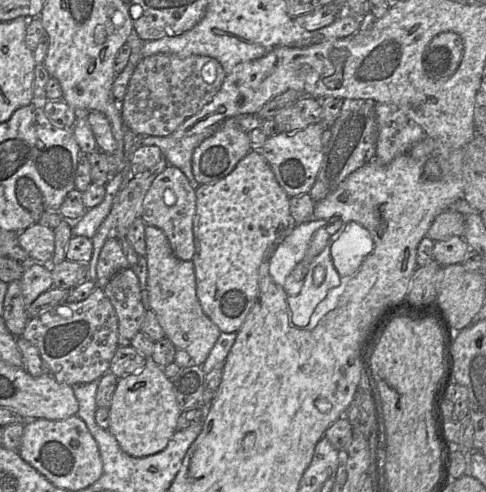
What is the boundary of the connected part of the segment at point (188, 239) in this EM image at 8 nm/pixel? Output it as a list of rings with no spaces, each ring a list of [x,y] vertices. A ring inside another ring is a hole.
[[[168,165],[151,184],[142,205],[141,219],[146,225],[159,228],[166,235],[171,249],[176,257],[180,260],[191,260],[195,253],[195,242],[193,235],[193,221],[196,212],[196,190],[194,190],[184,173],[174,167]]]

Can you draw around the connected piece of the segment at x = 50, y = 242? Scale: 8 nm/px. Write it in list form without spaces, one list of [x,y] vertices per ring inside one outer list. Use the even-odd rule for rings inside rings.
[[[35,223],[18,234],[17,243],[27,252],[31,262],[49,264],[54,255],[55,234],[52,228],[41,223]]]

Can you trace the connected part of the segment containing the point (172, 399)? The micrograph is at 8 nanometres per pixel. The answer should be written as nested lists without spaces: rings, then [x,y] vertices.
[[[148,363],[136,373],[119,378],[109,407],[108,431],[116,438],[122,450],[131,457],[143,458],[161,452],[177,431],[177,422],[181,414],[173,384],[163,372],[163,368]]]

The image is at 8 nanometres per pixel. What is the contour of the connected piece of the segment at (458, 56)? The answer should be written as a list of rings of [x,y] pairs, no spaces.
[[[444,32],[434,37],[423,55],[426,74],[436,82],[448,80],[458,69],[464,53],[463,40],[457,33]]]

